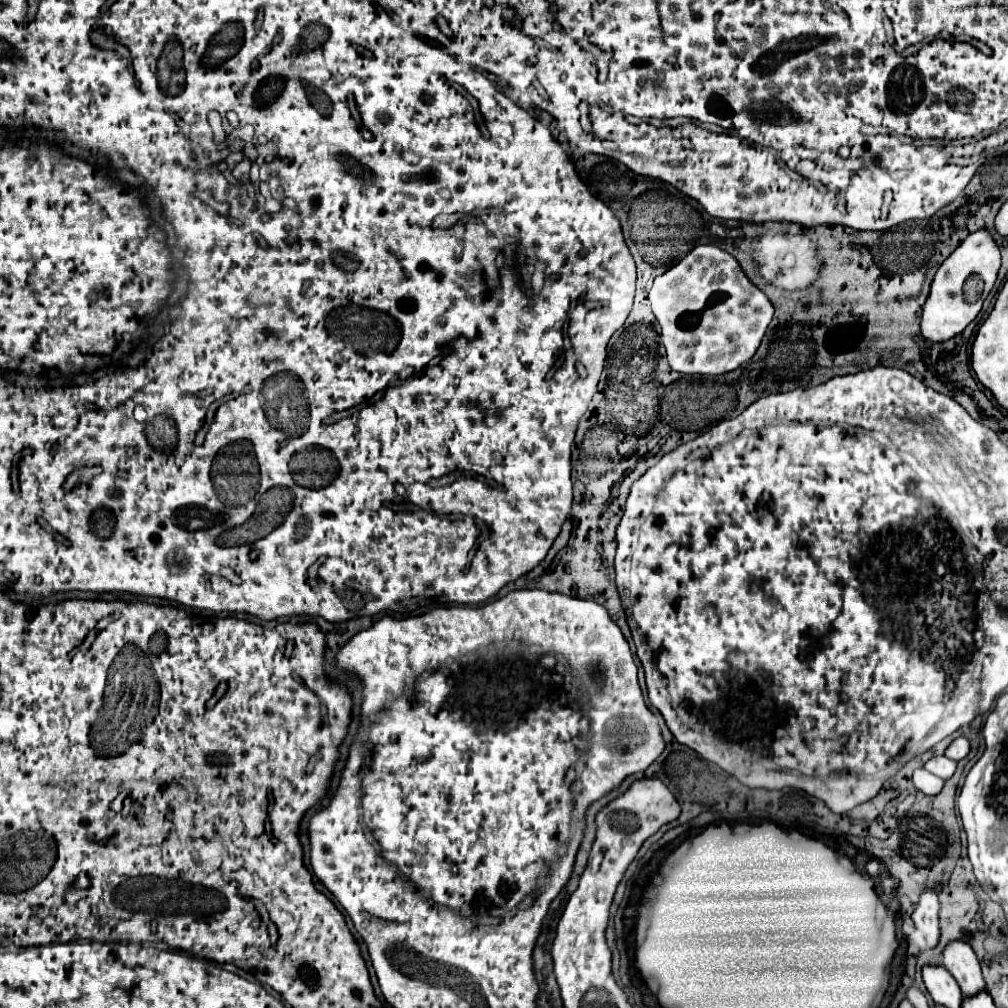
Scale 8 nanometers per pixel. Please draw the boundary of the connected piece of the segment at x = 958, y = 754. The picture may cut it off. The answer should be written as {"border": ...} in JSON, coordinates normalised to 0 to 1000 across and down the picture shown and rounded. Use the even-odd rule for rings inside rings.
{"border":[[[952,730],[952,732],[948,732],[948,734],[940,740],[938,750],[940,750],[942,754],[948,754],[948,756],[950,756],[950,754],[958,752],[960,746],[962,746],[962,734],[956,732],[956,730]]]}

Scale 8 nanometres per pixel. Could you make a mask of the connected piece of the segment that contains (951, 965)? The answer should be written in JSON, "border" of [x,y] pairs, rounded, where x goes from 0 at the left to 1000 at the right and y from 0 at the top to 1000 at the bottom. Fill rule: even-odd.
{"border":[[[944,935],[938,938],[937,948],[935,948],[937,960],[946,968],[950,974],[954,986],[968,988],[978,982],[974,964],[972,964],[972,954],[966,946],[966,942],[958,935]]]}

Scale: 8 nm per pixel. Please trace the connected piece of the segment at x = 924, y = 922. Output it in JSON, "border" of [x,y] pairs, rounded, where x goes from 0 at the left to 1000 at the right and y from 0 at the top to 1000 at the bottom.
{"border":[[[919,883],[913,889],[913,895],[909,897],[909,903],[905,905],[905,913],[909,921],[917,927],[921,940],[929,940],[933,933],[933,919],[931,919],[931,885]]]}

